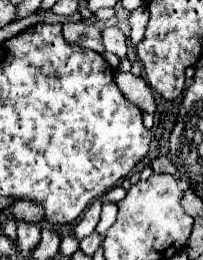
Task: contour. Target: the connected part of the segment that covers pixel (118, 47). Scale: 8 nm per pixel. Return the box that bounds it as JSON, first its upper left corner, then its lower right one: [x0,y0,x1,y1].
[102,27,126,57]

